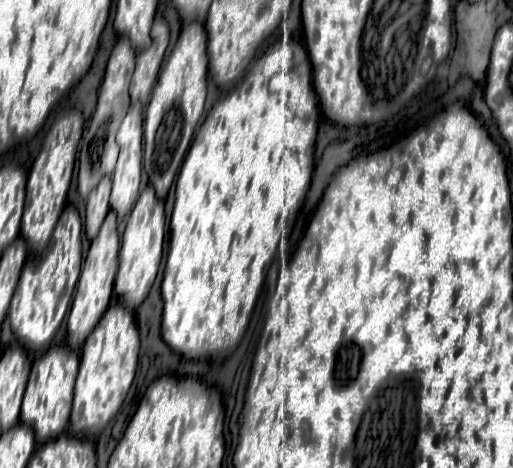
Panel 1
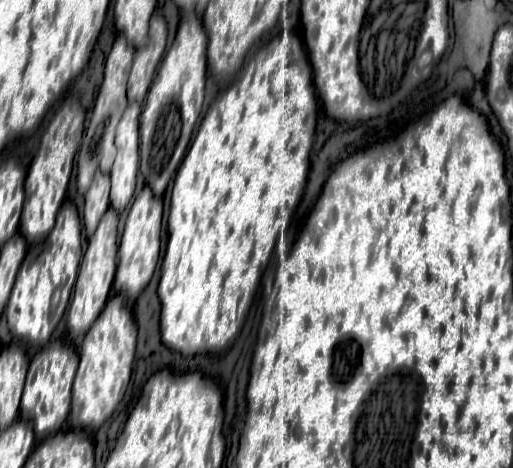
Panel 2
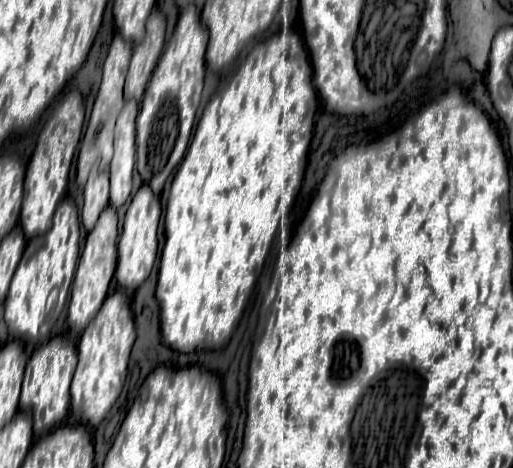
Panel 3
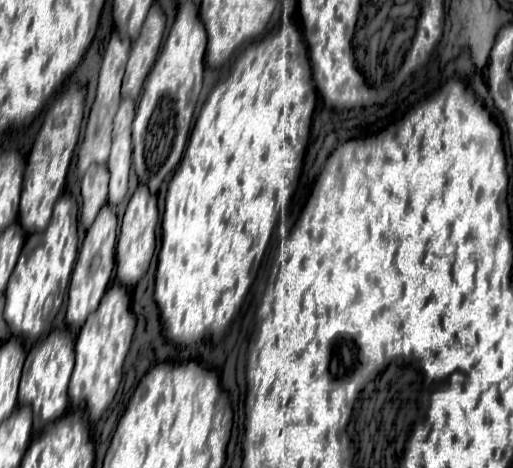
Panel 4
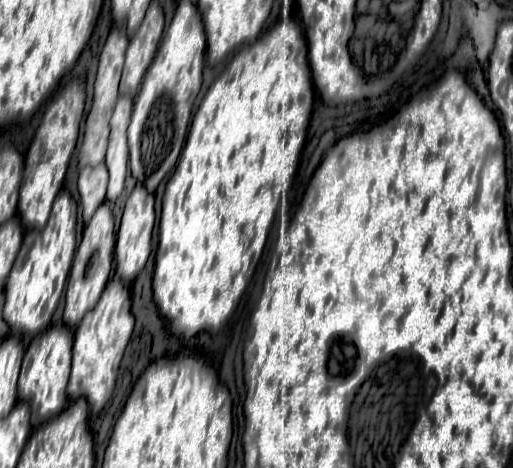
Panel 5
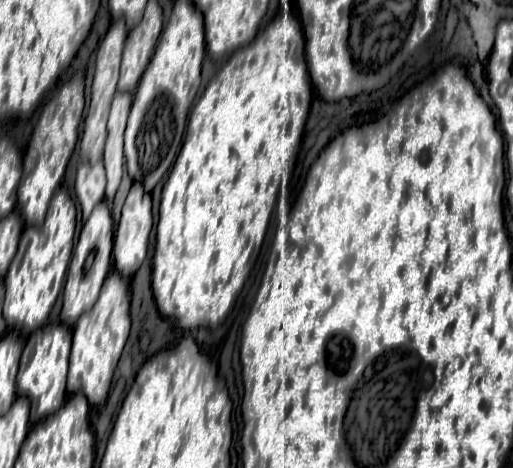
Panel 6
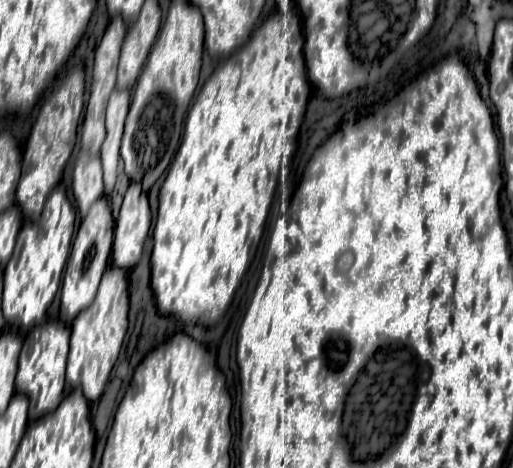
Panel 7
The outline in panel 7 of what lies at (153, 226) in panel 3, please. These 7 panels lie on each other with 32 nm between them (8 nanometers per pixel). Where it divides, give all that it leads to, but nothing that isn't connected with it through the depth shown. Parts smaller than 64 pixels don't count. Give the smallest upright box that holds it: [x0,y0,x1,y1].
[112,182,152,270]

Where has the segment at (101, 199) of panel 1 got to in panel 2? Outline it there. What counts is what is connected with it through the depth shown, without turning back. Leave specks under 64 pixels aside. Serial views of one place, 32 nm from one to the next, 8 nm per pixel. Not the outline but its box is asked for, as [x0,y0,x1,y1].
[84,174,110,236]

